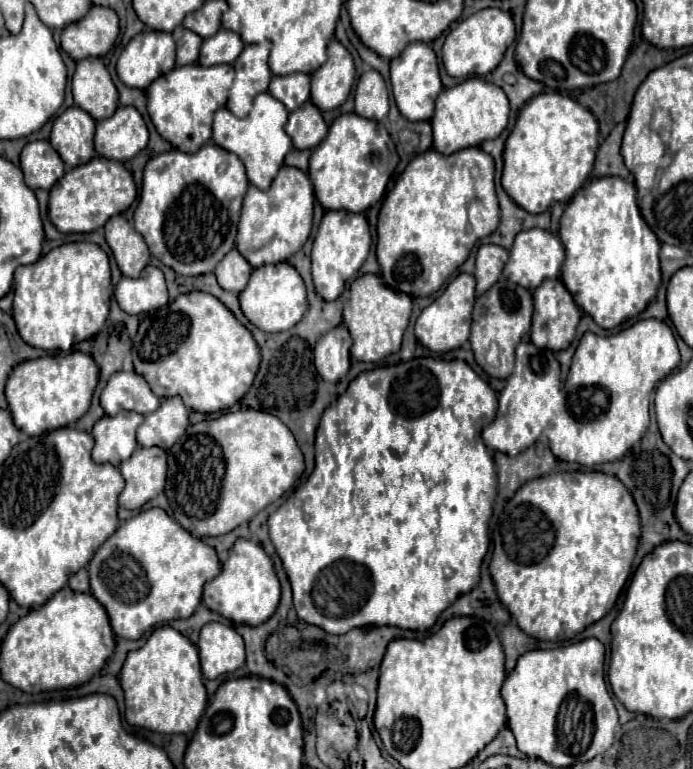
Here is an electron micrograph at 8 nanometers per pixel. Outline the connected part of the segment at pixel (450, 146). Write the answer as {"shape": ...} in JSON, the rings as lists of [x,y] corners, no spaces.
{"shape":[[[467,78],[453,88],[445,88],[435,100],[435,114],[431,118],[433,126],[433,150],[449,156],[461,148],[481,146],[489,138],[497,138],[507,128],[509,100],[505,92],[481,78]]]}

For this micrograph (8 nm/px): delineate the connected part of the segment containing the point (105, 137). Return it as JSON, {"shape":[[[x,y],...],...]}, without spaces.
{"shape":[[[121,106],[117,112],[101,122],[95,130],[97,156],[127,162],[147,146],[147,126],[133,106]]]}

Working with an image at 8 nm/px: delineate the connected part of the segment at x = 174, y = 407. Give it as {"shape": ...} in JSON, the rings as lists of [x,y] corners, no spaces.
{"shape":[[[179,396],[165,398],[161,406],[145,416],[143,424],[137,428],[137,444],[151,448],[159,446],[169,450],[189,426],[189,410]]]}

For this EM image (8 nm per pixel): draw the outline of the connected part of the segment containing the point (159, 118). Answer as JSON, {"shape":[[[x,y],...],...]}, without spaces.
{"shape":[[[199,64],[177,66],[171,72],[167,72],[165,76],[159,76],[145,92],[145,96],[147,96],[147,112],[151,116],[151,122],[155,124],[157,132],[161,134],[161,138],[171,142],[173,148],[177,148],[181,152],[197,152],[211,138],[213,114],[215,114],[215,110],[225,106],[231,84],[233,84],[233,68],[229,64],[219,64],[219,66],[209,66],[209,68],[203,68]]]}

